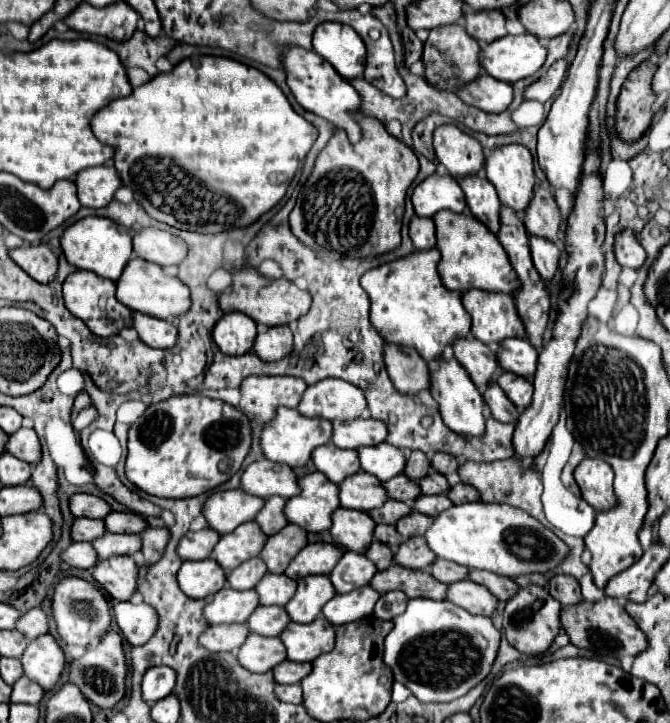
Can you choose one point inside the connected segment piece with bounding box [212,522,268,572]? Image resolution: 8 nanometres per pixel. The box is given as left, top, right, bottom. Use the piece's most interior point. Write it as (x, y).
(247, 541)

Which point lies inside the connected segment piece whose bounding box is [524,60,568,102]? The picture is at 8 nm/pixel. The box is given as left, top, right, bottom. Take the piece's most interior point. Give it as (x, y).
(547, 86)

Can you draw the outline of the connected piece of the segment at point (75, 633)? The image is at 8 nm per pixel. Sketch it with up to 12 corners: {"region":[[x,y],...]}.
{"region":[[82,578],[56,584],[52,614],[66,644],[110,630],[104,594]]}

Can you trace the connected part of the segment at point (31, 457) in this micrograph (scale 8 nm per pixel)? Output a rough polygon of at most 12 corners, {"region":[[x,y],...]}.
{"region":[[20,428],[6,450],[28,464],[38,464],[42,446],[34,428]]}

